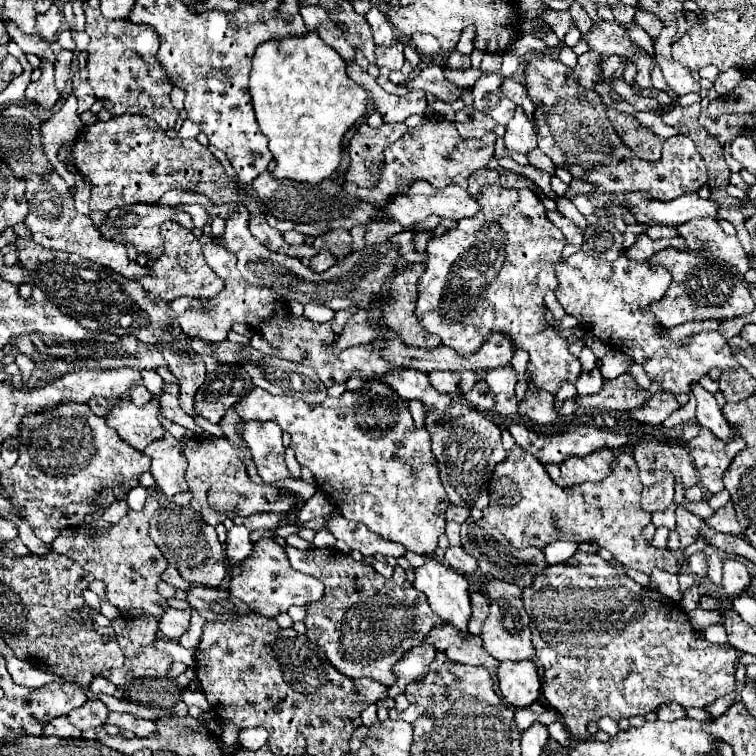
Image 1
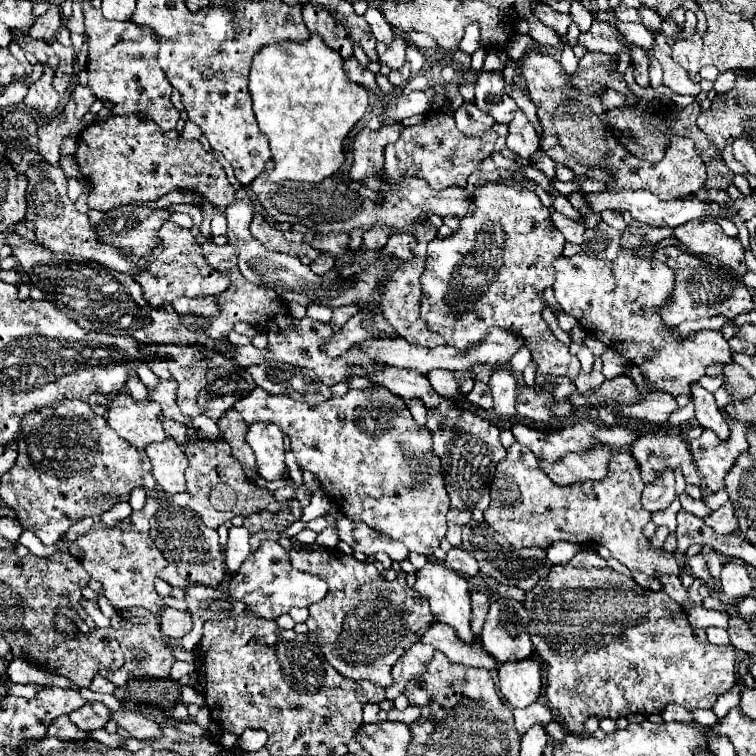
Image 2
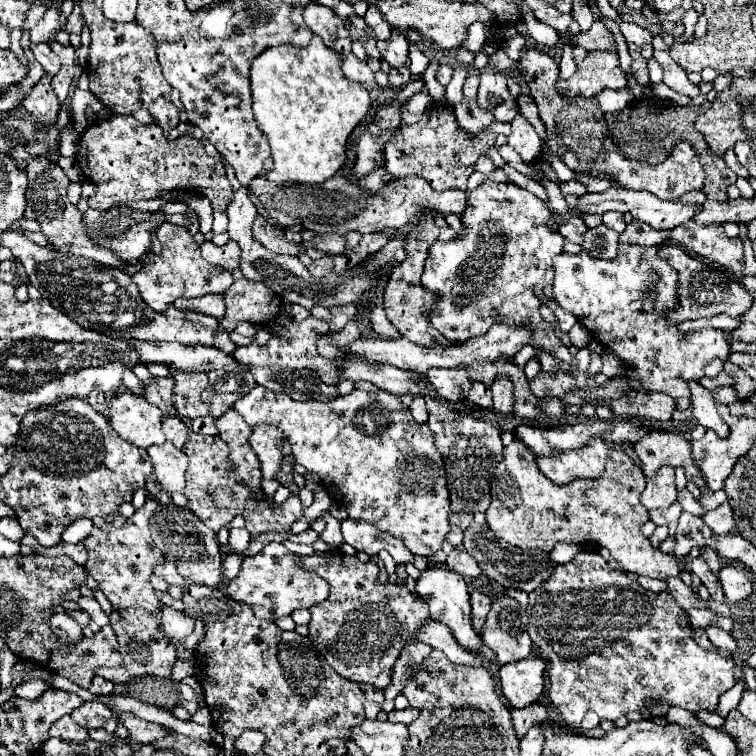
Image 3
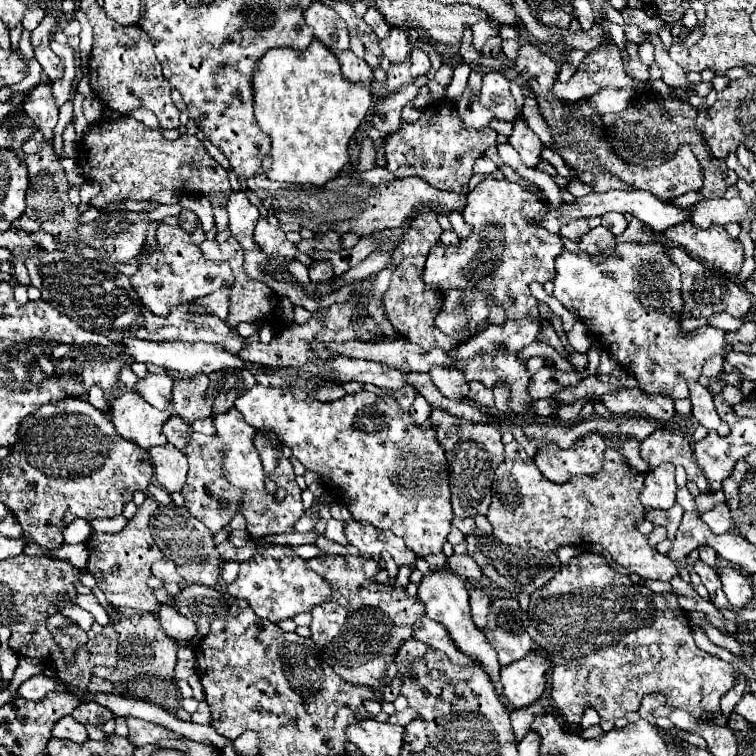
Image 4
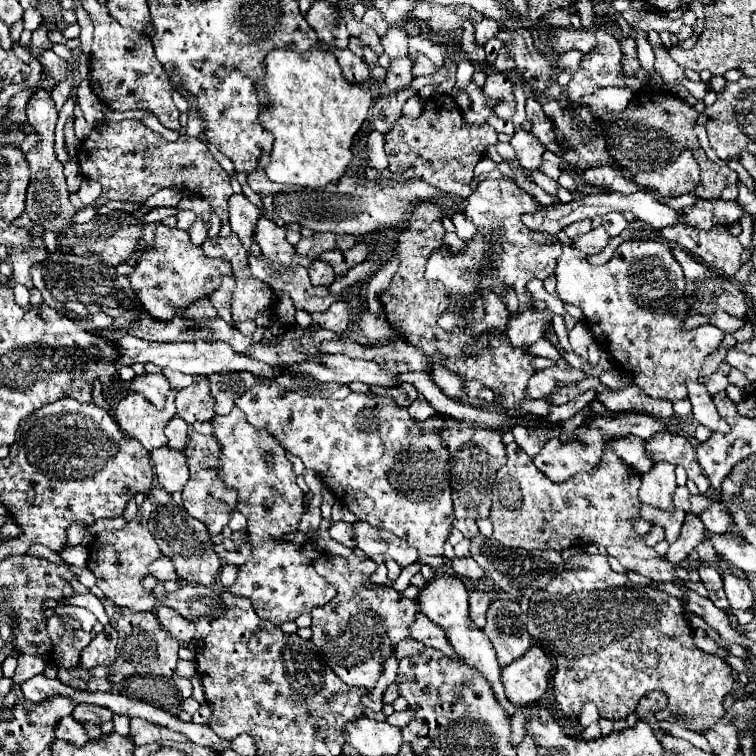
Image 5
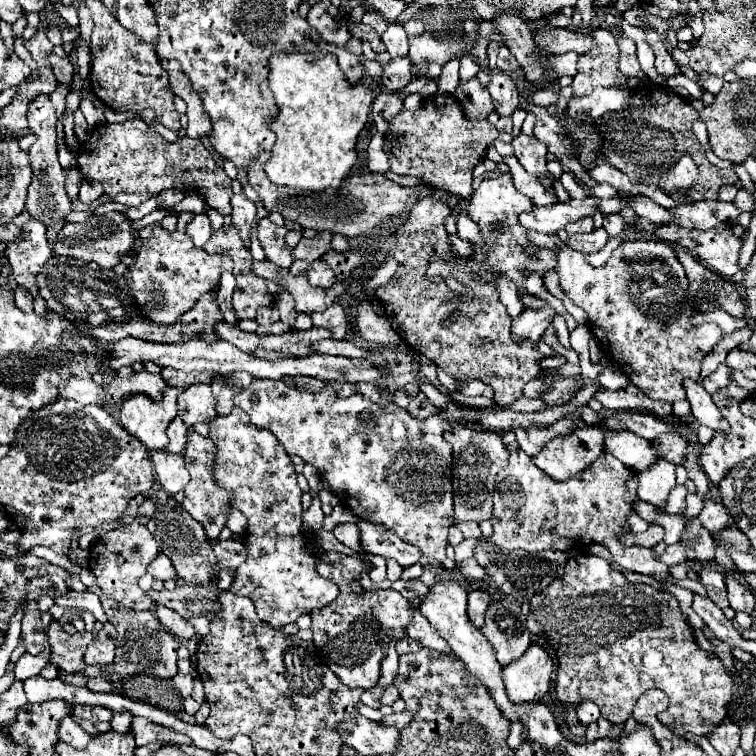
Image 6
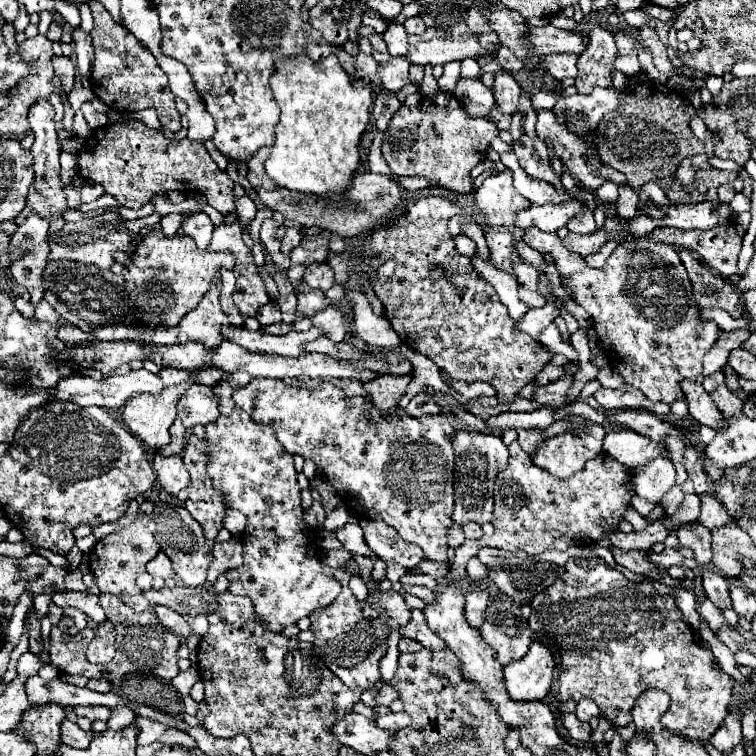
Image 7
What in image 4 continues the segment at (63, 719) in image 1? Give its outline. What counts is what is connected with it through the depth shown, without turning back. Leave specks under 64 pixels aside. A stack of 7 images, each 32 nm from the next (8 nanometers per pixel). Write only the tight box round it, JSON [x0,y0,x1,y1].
[52,716,88,744]

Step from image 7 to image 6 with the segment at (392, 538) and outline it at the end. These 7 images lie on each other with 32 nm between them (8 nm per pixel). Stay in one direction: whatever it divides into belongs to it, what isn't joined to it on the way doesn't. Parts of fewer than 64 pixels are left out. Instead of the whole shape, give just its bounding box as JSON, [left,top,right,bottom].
[358,520,422,568]

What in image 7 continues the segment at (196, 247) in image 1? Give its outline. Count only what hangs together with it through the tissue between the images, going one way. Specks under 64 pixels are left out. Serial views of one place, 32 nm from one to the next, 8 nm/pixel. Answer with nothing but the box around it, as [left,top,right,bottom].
[122,228,235,330]

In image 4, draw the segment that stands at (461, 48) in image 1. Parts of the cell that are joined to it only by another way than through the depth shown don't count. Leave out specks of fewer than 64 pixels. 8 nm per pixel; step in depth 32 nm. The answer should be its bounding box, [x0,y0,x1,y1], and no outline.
[471,19,499,50]

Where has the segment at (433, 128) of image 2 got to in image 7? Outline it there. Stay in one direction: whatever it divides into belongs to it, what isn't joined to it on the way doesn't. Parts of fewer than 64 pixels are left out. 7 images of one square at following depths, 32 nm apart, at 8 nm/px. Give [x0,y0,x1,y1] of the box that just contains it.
[382,92,498,194]

